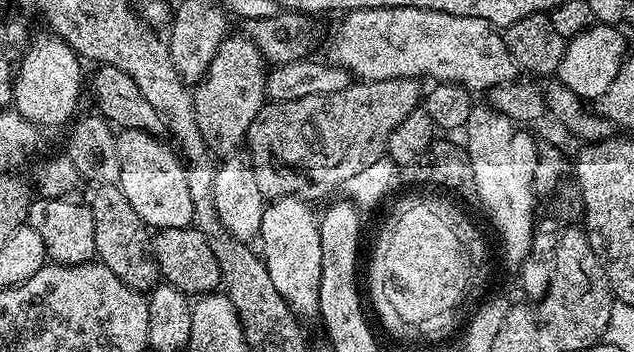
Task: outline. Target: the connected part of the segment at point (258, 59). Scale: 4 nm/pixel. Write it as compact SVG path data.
M229 34L217 47L216 55L209 63L205 77L195 86L193 90L194 108L196 109L196 125L200 129L201 136L213 152L222 154L222 157L233 154L234 149L241 148L245 142L246 133L251 127L256 113L265 106L266 93L266 72L268 70L265 59L256 49L256 45L245 34Z

